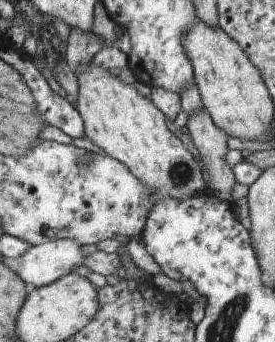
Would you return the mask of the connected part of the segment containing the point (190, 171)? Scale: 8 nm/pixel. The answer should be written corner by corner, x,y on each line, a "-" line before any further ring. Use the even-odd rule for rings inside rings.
86,65
79,70
77,78
79,84
77,108
85,122
84,137
111,157
121,160
142,182
145,182
155,196
155,204
166,197
183,199
202,192
204,180
198,164
194,162
190,152
184,148
186,138
180,139
168,128
166,114
151,98
148,99
144,94
140,94
140,90
135,85
123,81
103,66

